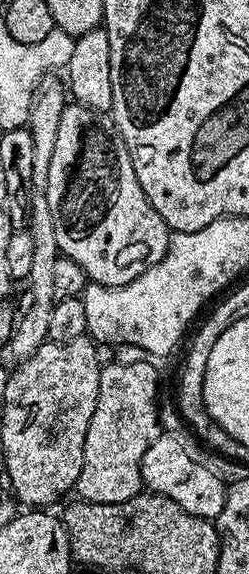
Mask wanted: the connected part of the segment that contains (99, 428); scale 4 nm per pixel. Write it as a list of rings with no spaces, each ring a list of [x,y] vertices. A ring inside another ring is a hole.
[[[112,360],[111,365],[104,364],[99,371],[99,390],[97,391],[97,407],[93,407],[93,419],[89,419],[89,431],[85,435],[85,455],[83,456],[83,466],[81,467],[81,475],[77,479],[74,492],[78,494],[82,500],[89,503],[125,503],[125,499],[133,499],[138,493],[144,492],[143,475],[141,473],[141,461],[145,459],[145,451],[149,451],[149,447],[161,435],[159,429],[159,373],[151,366],[150,360],[138,361],[137,363],[121,363]]]

